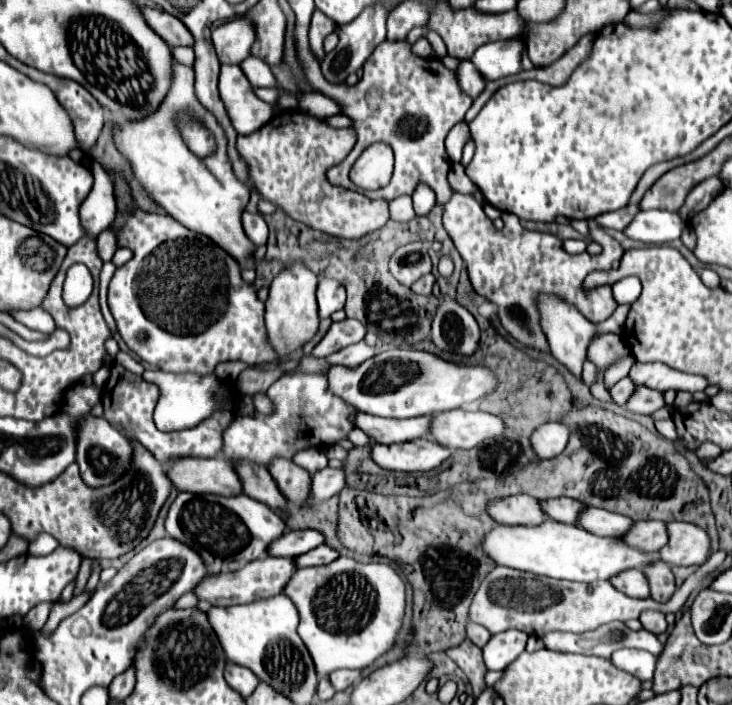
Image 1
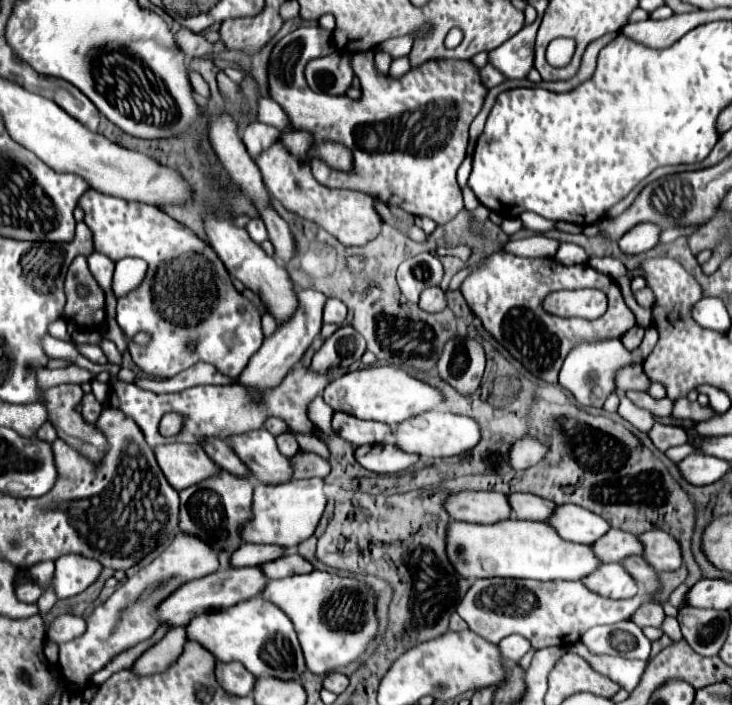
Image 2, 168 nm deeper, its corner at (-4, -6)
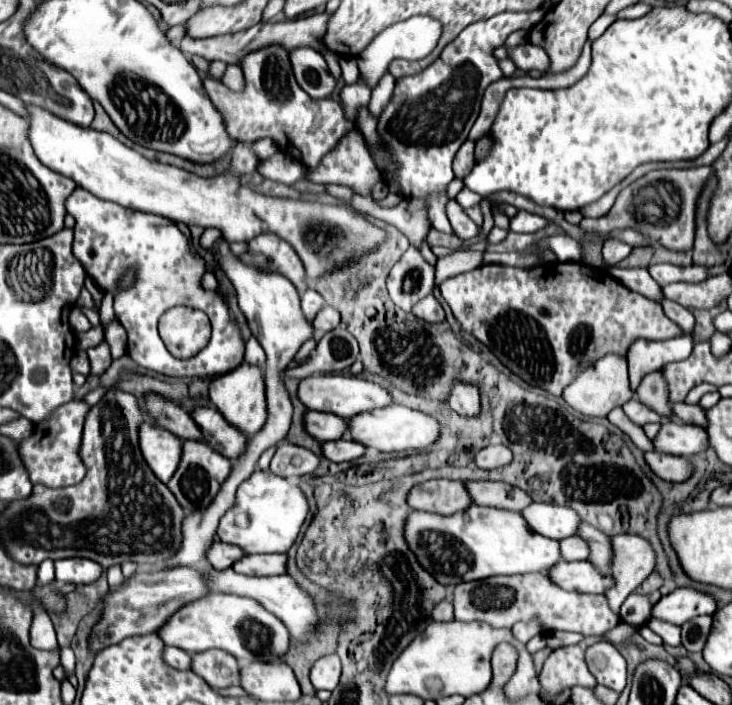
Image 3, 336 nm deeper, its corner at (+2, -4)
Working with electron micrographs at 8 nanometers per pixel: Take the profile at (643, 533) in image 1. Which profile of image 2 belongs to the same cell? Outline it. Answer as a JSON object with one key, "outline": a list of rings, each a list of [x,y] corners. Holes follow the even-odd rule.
{"outline":[[[612,528],[600,540],[596,540],[592,548],[602,562],[624,562],[624,558],[628,556],[644,554],[644,544],[640,544],[640,538],[636,534],[616,528]]]}

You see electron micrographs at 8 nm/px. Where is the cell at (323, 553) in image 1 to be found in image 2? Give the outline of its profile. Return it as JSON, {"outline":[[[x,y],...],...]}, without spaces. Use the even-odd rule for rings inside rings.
{"outline":[[[290,552],[278,560],[272,560],[268,564],[262,564],[260,566],[264,570],[264,574],[268,578],[286,578],[286,576],[294,576],[294,574],[306,574],[306,572],[312,572],[314,566],[304,560],[300,554],[296,552]]]}

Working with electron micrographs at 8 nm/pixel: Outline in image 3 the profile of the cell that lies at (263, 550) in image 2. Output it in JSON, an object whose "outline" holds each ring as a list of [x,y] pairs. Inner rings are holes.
{"outline":[[[212,542],[210,550],[208,550],[208,562],[218,568],[218,570],[226,570],[230,568],[238,558],[242,558],[242,550],[234,544],[224,544],[224,542]]]}

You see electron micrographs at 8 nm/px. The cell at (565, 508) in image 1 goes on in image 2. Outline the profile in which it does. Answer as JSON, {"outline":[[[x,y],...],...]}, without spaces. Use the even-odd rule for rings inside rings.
{"outline":[[[510,494],[508,496],[514,516],[522,520],[540,520],[546,522],[552,512],[556,510],[556,504],[552,500],[544,500],[534,494]]]}

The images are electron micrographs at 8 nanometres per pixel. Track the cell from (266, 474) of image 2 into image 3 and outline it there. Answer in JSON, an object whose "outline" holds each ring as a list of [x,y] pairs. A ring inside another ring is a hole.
{"outline":[[[210,406],[210,410],[194,410],[194,414],[190,416],[194,418],[194,422],[198,422],[198,426],[202,426],[202,434],[206,434],[206,442],[216,452],[220,452],[230,460],[236,460],[242,454],[248,436],[238,432],[234,426],[230,426],[214,406]]]}

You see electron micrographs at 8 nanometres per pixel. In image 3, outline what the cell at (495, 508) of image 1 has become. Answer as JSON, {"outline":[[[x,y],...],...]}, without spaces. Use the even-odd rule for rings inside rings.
{"outline":[[[440,478],[414,486],[414,490],[410,490],[410,494],[406,496],[406,502],[414,510],[426,510],[442,516],[466,510],[472,504],[470,494],[466,492],[462,482]]]}

